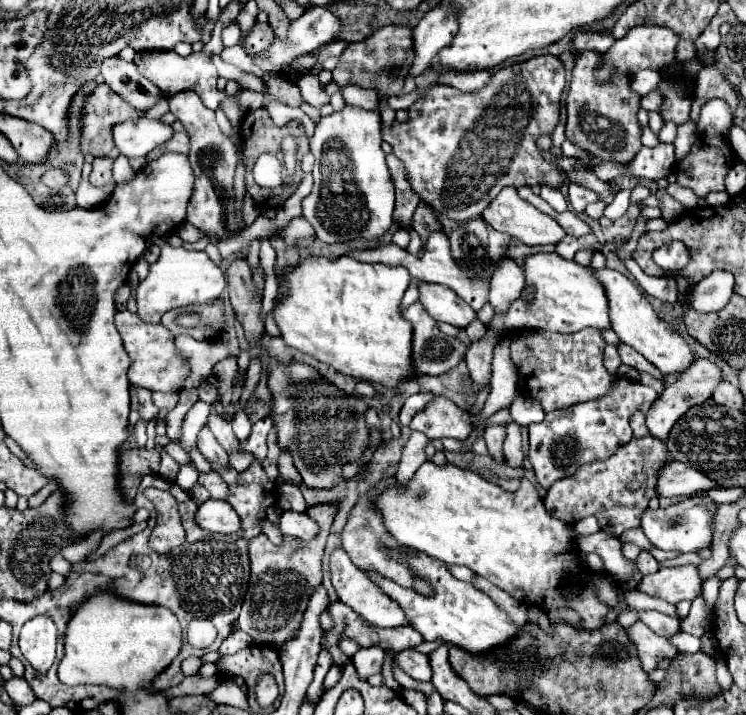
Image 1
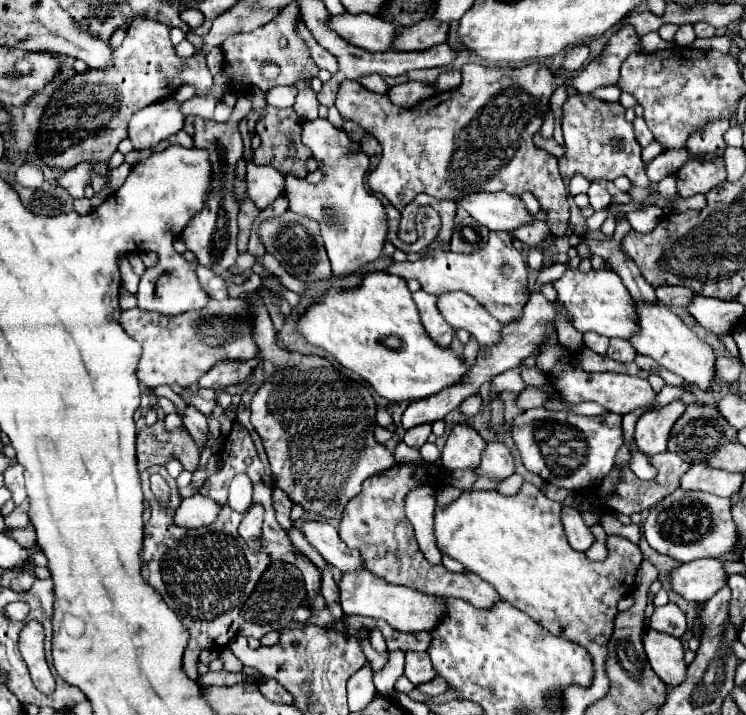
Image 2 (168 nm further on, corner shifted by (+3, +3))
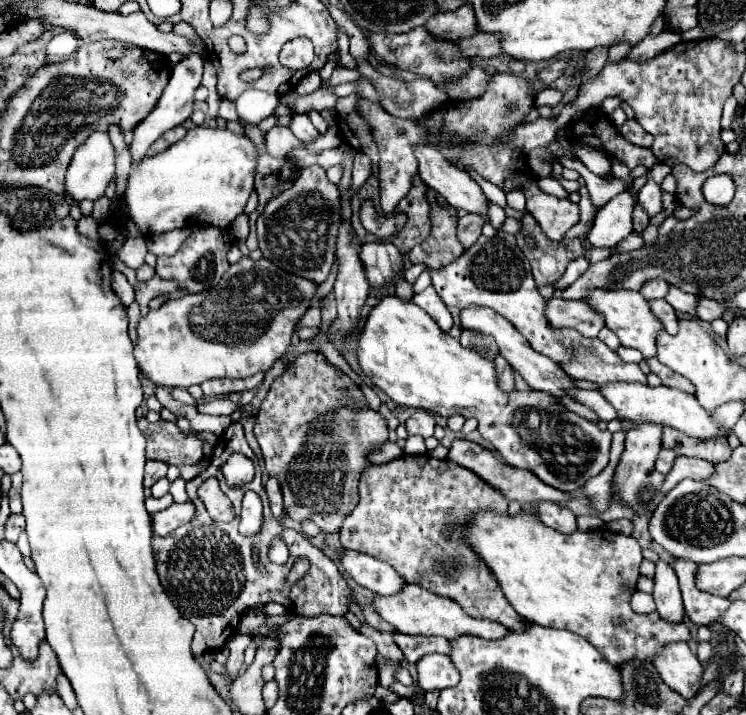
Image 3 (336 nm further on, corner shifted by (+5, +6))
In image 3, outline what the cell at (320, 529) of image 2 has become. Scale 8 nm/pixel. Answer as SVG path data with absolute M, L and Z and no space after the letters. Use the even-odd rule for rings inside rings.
M339 548L337 550L339 566L361 586L369 588L371 592L391 596L401 590L405 580L385 562L357 550Z

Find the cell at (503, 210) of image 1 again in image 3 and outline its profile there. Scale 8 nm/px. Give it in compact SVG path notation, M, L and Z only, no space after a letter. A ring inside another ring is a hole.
M419 144L419 146L415 148L415 152L417 152L415 156L417 156L417 162L419 162L419 174L421 174L421 180L423 180L429 188L433 188L433 190L437 190L441 196L445 196L445 200L447 200L451 206L461 208L461 210L465 210L465 212L479 214L479 216L485 220L482 234L487 236L487 238L493 238L493 234L497 234L497 230L495 230L495 228L491 226L491 222L489 222L489 204L491 204L491 202L489 202L489 198L483 194L481 186L479 186L465 170L455 168L451 162L445 160L445 156L443 156L441 152L433 150L431 146Z

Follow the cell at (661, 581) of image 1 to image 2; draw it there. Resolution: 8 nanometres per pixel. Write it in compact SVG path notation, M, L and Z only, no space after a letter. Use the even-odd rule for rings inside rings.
M697 559L673 571L671 587L689 601L707 601L727 583L727 577L721 559Z

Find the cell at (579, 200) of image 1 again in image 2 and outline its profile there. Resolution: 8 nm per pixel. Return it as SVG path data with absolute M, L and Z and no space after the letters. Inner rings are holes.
M573 175L573 177L571 177L571 183L569 183L569 193L571 193L571 195L587 193L589 185L591 185L591 183L589 183L583 175Z

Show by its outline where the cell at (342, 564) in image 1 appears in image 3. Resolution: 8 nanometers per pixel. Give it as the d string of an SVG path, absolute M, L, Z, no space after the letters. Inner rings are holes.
M405 584L405 588L393 596L373 596L371 606L385 622L395 626L403 634L443 636L443 638L451 640L459 634L471 634L471 636L481 636L481 638L501 638L507 632L505 626L491 622L491 620L473 618L473 616L465 614L465 610L455 600L437 596L417 584Z

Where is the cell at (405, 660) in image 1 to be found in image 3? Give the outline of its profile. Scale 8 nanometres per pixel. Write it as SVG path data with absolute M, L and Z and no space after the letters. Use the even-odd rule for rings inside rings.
M441 654L423 656L421 660L417 660L415 670L417 670L417 682L425 692L443 690L459 682L459 672L451 664L449 656L441 656Z

